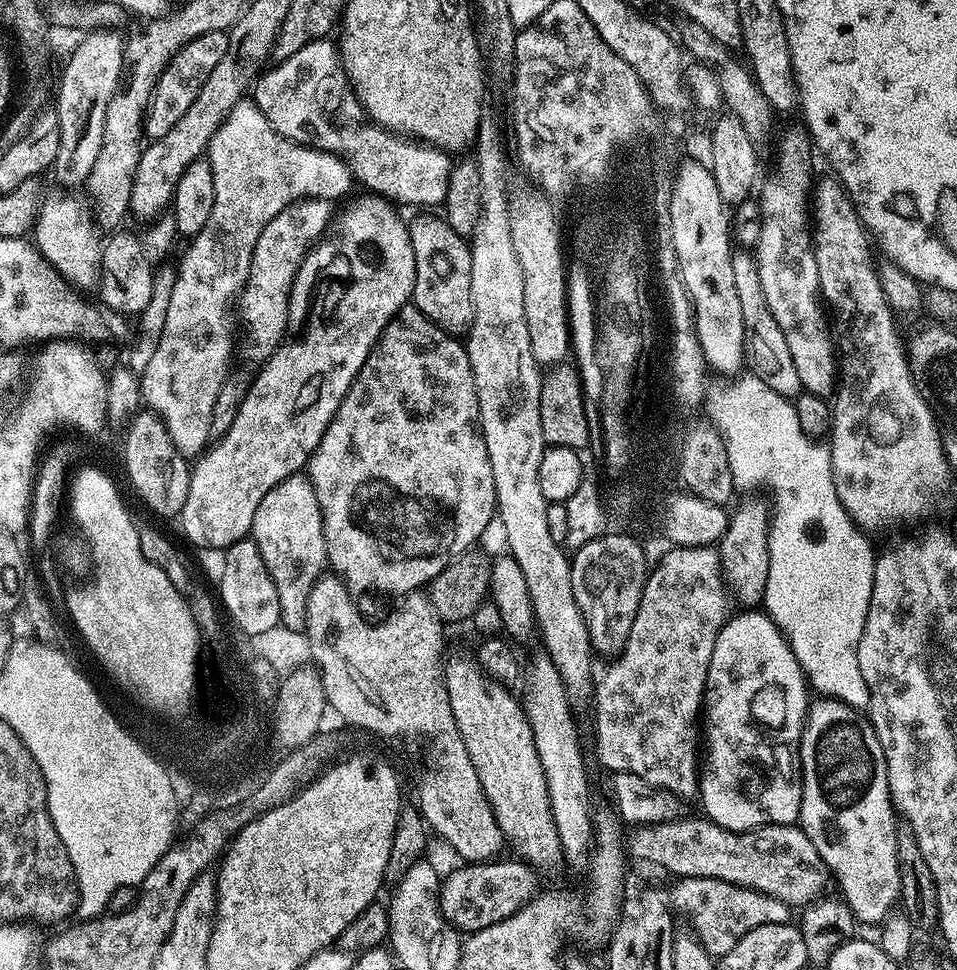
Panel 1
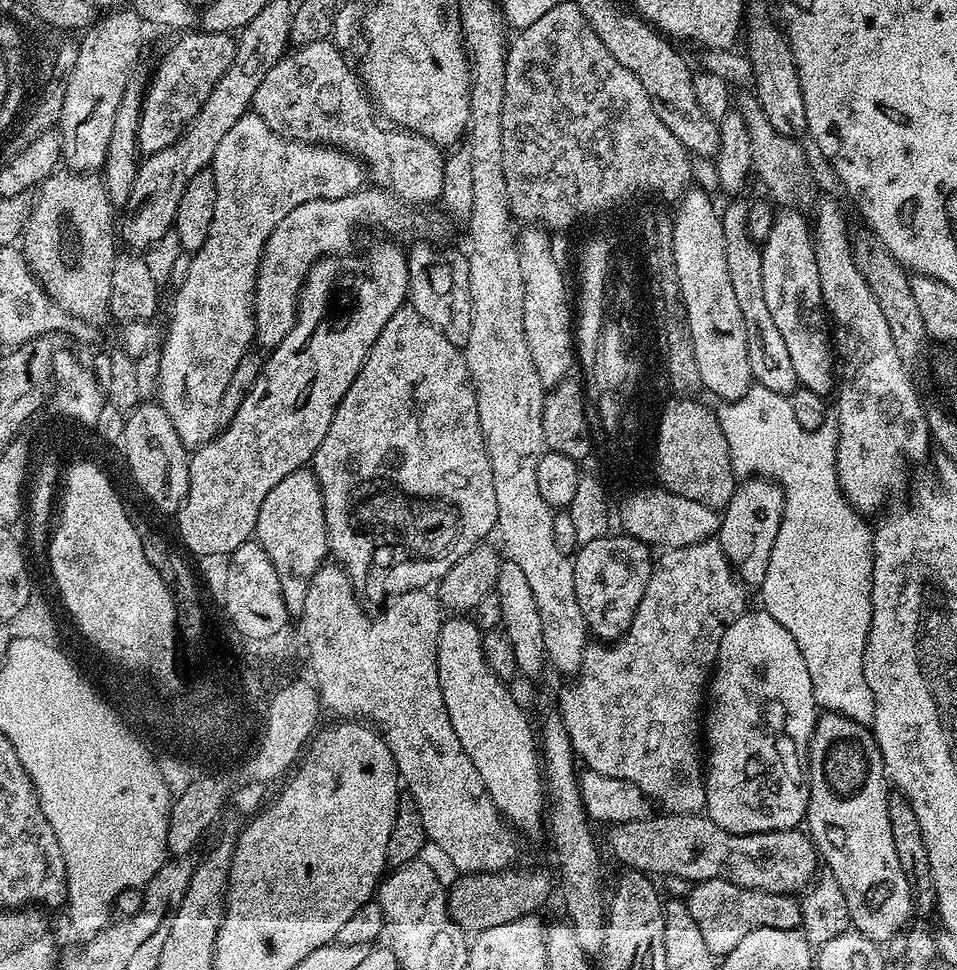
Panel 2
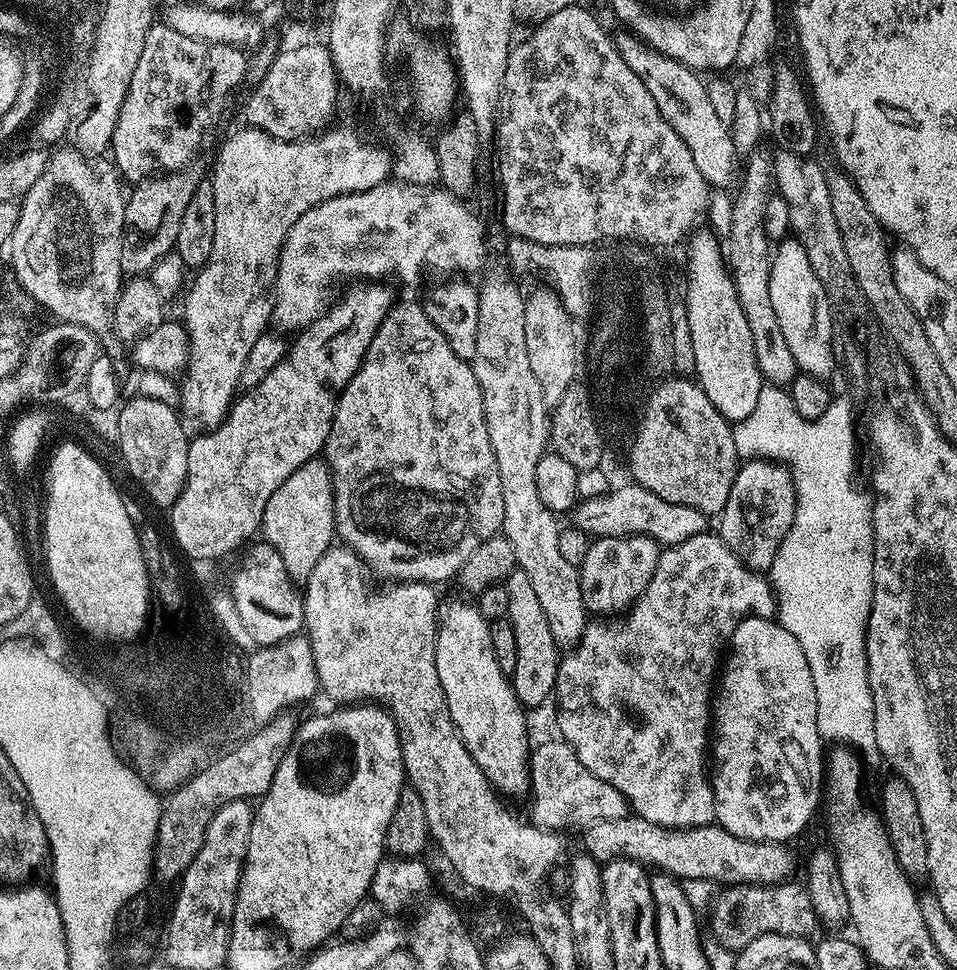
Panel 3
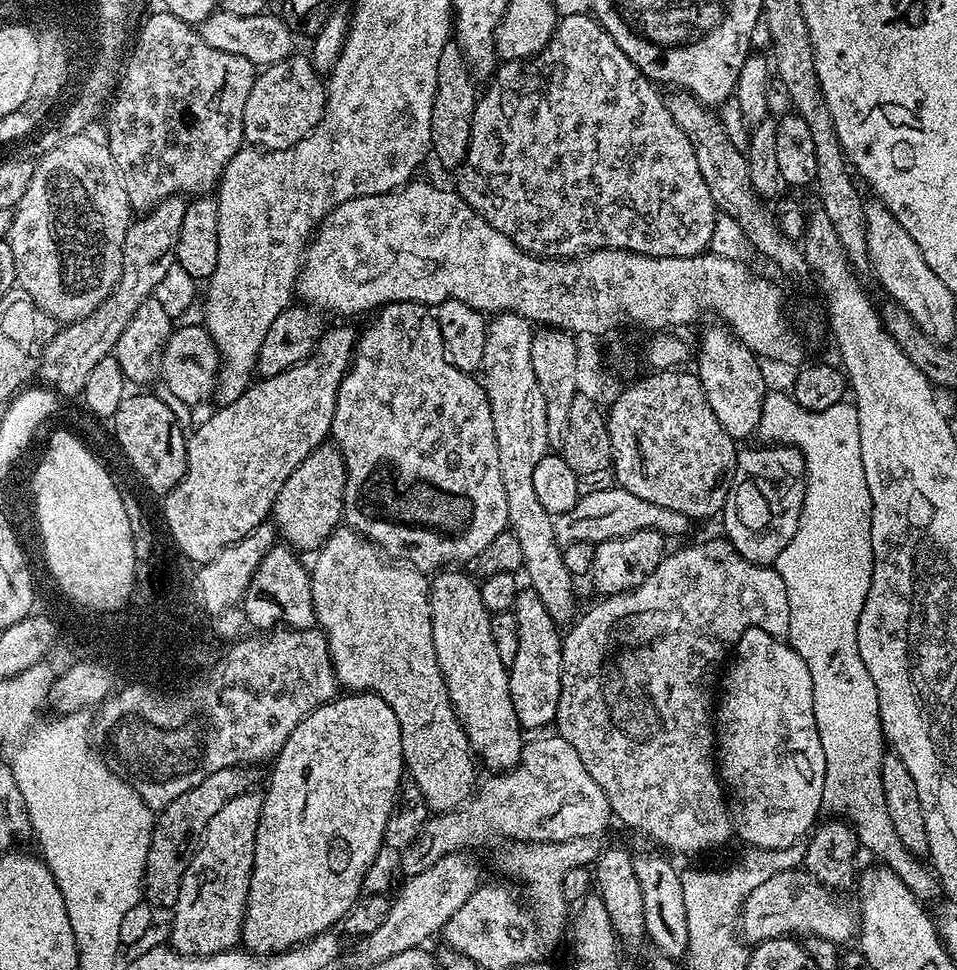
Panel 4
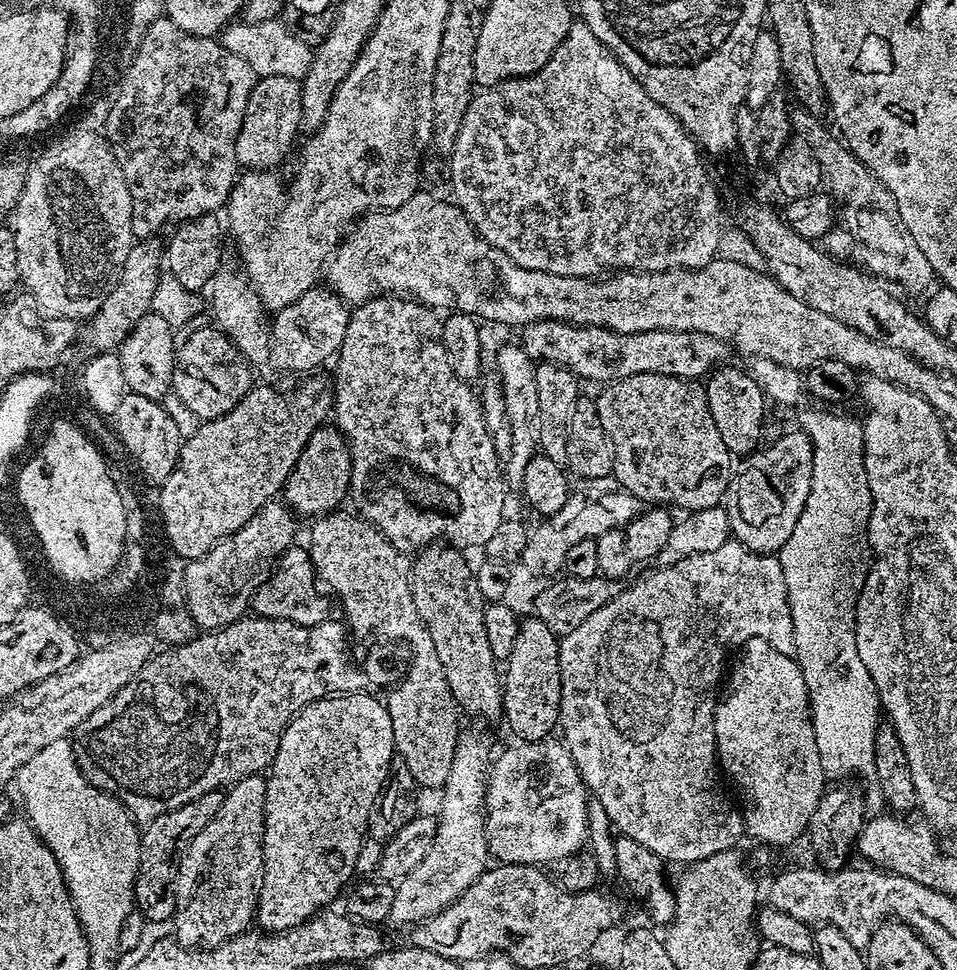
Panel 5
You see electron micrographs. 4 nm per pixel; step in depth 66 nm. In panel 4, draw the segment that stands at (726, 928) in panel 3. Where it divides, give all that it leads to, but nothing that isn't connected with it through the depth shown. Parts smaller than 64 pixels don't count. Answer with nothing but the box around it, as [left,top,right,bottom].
[738,870,858,946]

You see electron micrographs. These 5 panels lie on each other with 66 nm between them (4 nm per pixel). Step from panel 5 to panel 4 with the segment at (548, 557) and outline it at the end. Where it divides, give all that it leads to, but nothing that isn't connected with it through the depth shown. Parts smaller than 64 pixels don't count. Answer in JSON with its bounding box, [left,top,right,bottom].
[553,486,690,546]

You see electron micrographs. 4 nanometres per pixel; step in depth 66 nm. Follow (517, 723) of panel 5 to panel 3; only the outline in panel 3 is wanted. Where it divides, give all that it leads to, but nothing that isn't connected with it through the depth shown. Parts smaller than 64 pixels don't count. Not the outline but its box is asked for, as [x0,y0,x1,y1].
[503,570,562,710]

